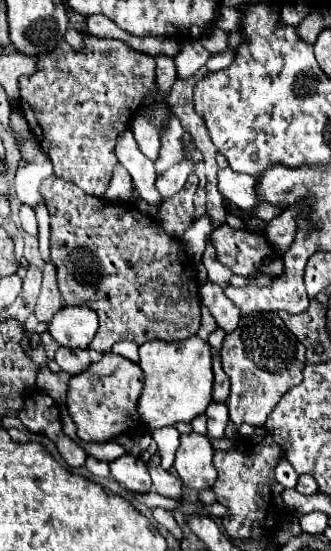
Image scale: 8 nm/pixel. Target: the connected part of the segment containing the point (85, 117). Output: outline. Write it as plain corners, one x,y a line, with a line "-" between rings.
89,34
85,38
87,48
83,52
75,52
67,42
63,42
53,52
37,58
35,74
19,78
19,106
39,146
53,162
53,174
75,182
91,196
103,196
111,182
113,168
119,162
115,156
117,136
127,130
129,120
139,110
143,98
157,92
155,58
121,44
121,40
101,40

